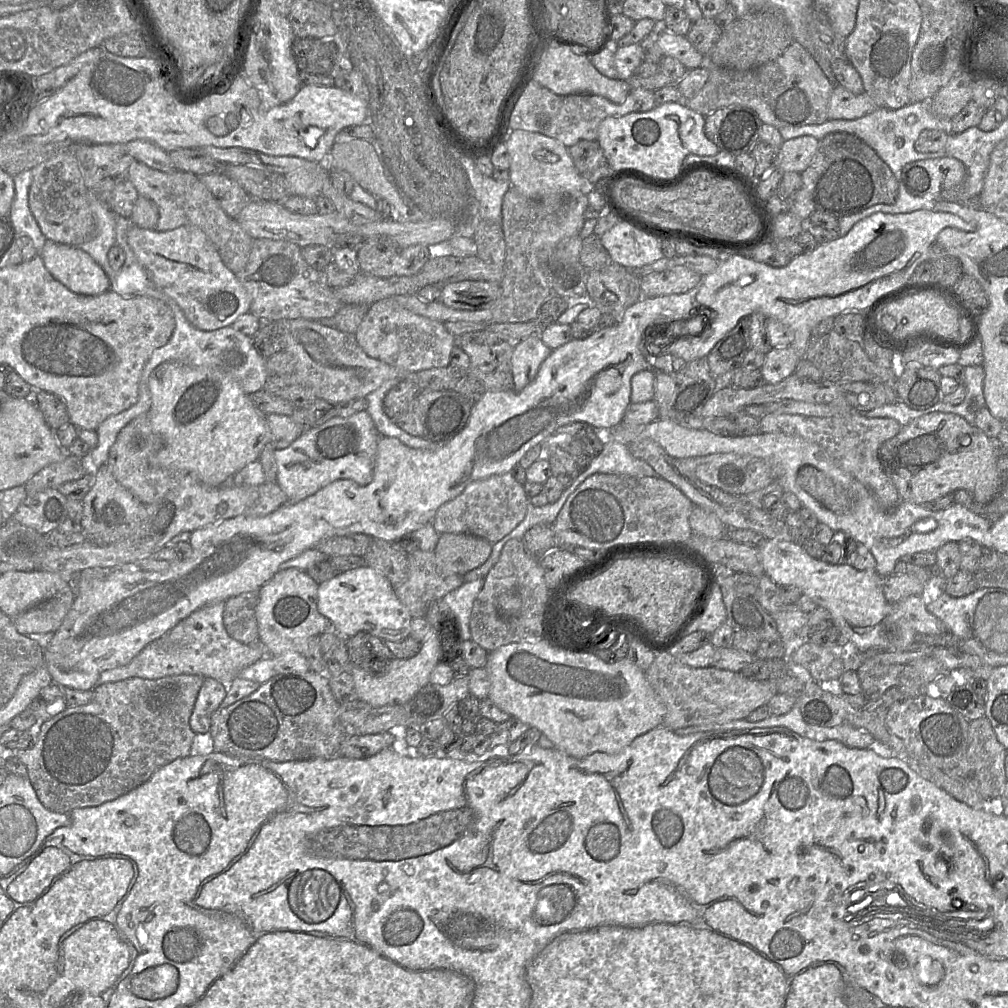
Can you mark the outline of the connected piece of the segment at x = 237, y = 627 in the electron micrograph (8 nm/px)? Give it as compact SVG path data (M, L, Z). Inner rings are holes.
M259 590L244 592L225 601L223 624L231 638L243 644L258 640L255 616L258 601Z

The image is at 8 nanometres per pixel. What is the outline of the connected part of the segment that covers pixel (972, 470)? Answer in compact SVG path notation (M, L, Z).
M944 412L926 414L902 426L898 434L885 441L878 450L879 461L901 500L915 504L925 504L946 494L966 490L977 502L986 505L997 495L1003 484L997 469L998 456L998 446L984 432L963 417Z

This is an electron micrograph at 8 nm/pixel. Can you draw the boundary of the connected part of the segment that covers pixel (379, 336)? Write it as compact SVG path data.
M390 298L368 307L355 337L369 357L413 373L449 366L451 351L457 345L457 337L450 334L443 323L412 313Z

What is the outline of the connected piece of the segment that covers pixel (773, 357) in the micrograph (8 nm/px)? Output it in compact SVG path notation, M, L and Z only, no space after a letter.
M791 346L772 348L760 368L766 384L777 384L792 375L801 358Z

